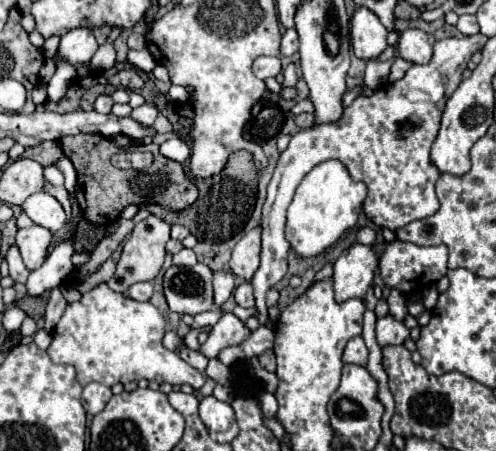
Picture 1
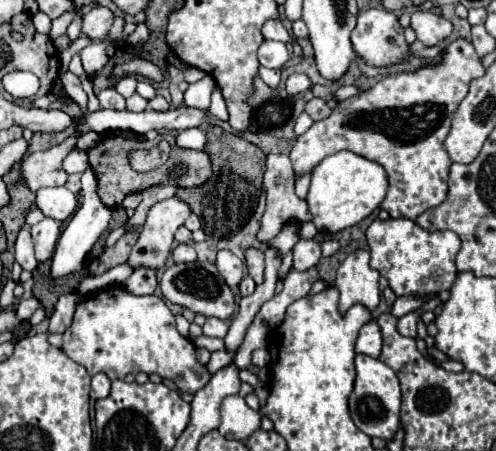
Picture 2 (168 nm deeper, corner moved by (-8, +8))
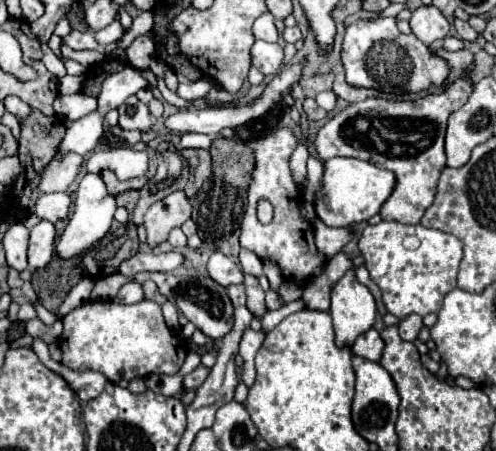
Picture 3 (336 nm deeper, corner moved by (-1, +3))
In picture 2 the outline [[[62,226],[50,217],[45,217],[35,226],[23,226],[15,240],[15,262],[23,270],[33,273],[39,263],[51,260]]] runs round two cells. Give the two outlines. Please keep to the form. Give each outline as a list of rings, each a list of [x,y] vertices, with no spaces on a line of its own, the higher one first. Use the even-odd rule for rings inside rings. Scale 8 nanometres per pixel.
[[[45,217],[31,227],[31,237],[38,263],[51,260],[55,252],[56,241],[60,238],[62,226],[58,221]]]
[[[28,225],[23,226],[18,231],[18,236],[15,241],[15,262],[22,266],[23,270],[28,270],[33,273],[33,270],[39,263],[35,256],[31,227]]]

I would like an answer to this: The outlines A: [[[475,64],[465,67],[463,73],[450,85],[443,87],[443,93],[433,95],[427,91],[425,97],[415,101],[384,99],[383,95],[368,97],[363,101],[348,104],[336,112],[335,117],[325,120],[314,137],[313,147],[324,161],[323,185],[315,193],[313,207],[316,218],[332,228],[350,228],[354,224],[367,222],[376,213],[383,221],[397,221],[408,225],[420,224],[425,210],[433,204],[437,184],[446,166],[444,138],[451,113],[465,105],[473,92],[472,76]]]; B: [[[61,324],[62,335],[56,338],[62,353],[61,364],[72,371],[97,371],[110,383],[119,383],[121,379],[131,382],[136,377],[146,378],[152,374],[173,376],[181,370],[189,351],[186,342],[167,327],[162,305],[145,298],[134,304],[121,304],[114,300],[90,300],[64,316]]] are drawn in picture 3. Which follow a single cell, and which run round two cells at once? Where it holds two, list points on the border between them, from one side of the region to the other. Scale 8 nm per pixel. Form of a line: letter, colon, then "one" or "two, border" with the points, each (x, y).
A: two, border (324, 161), (336, 155), (353, 156), (390, 170), (394, 174), (394, 187), (379, 212)
B: one

